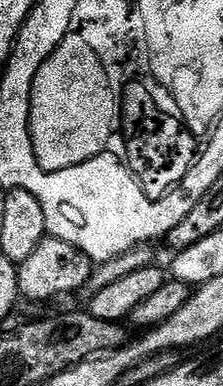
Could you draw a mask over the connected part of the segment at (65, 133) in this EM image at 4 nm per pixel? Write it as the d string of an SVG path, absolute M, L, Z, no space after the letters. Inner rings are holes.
M69 38L57 46L31 83L31 141L40 171L60 175L59 168L67 172L69 164L77 166L105 154L113 114L109 86L117 82L121 82L119 74L111 72L111 64L101 64L93 42L85 44L81 38Z

